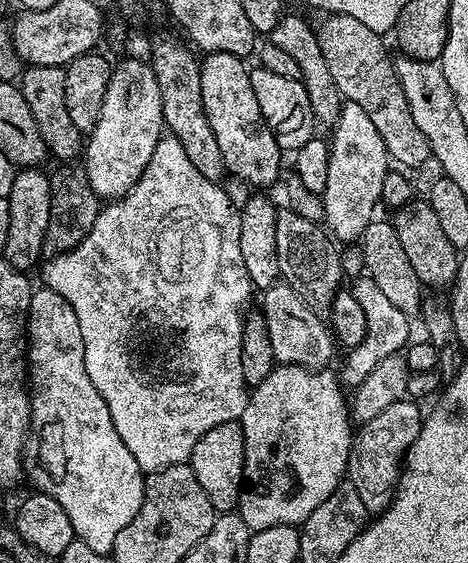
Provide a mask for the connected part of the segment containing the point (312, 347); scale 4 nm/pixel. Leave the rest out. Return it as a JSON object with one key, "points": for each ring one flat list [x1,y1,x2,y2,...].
{"points":[[284,282,264,289,262,296,265,297,262,298,259,308,265,313,274,361,278,365,297,364,312,370,324,369,333,356,333,346,335,348,335,340,326,321,317,316,311,306]]}

